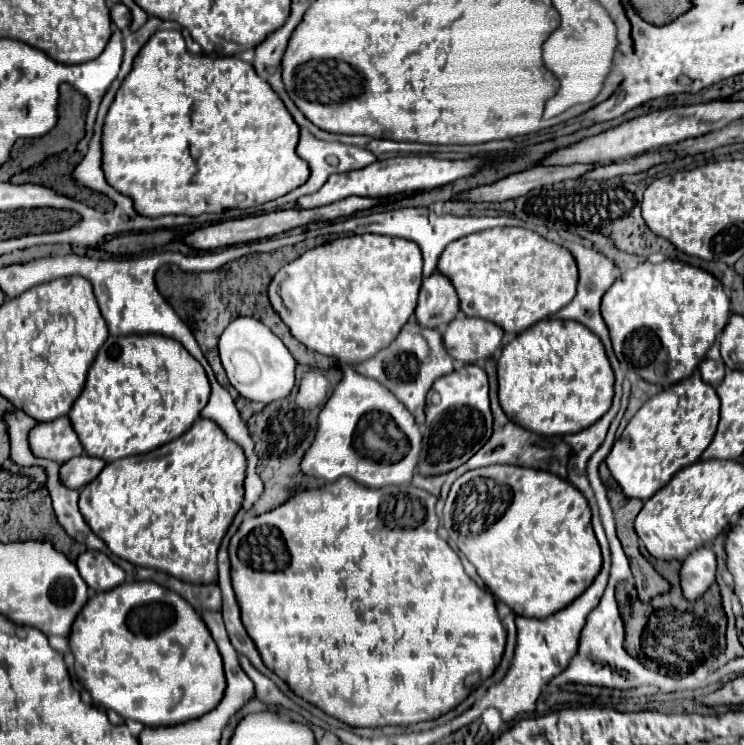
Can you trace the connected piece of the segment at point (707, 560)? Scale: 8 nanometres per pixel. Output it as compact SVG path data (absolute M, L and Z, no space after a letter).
M698 548L692 552L680 570L682 592L688 600L696 600L708 590L716 578L716 554L710 548Z

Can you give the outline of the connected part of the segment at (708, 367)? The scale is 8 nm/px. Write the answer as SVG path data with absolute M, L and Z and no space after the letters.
M710 358L702 360L702 364L700 364L700 376L702 376L702 380L708 382L710 386L716 388L716 386L720 384L720 380L724 378L724 374L726 374L724 362L714 362L714 360L710 360Z

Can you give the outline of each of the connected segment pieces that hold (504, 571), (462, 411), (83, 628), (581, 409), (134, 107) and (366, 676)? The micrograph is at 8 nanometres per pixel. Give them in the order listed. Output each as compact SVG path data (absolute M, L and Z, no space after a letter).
M484 466L484 468L476 468L476 470L470 470L470 472L462 474L452 484L452 488L448 492L448 498L446 498L446 506L444 506L444 528L446 528L448 536L456 542L456 546L460 548L460 552L474 564L476 572L488 584L488 588L502 602L506 602L514 610L514 614L520 614L520 616L548 618L550 614L556 614L558 610L562 610L568 604L572 604L572 600L576 600L594 582L594 578L598 576L598 572L602 568L602 554L600 554L600 546L598 546L598 540L596 540L592 524L590 524L590 508L588 508L586 498L568 480L562 480L560 476L556 476L552 472L546 472L546 470L522 468L522 466Z
M478 364L462 366L434 382L426 396L426 424L422 428L422 452L418 472L444 474L462 466L492 436L492 410L488 400L488 376Z
M132 582L132 584L120 584L118 588L114 590L108 590L108 592L100 592L100 594L94 594L88 604L82 608L80 616L76 618L74 626L72 626L72 632L70 632L70 648L74 652L74 670L78 674L78 678L84 682L84 686L90 690L92 698L94 698L94 704L104 708L104 710L116 710L122 718L126 720L136 720L136 722L142 722L146 726L172 726L172 724L180 724L180 722L188 722L188 720L196 720L200 716L204 716L206 712L210 712L218 702L220 702L220 696L224 696L224 664L222 664L222 656L218 652L218 646L216 642L212 640L212 634L208 632L202 616L176 592L156 584L156 582Z
M542 320L518 334L496 362L500 406L510 420L539 436L564 436L598 422L612 406L614 372L600 338L584 324Z
M158 30L146 46L140 50L140 54L134 60L132 72L122 82L110 110L104 122L104 136L102 136L102 148L104 148L104 174L108 176L108 182L126 196L134 198L134 208L142 212L142 216L158 218L164 214L186 214L186 216L200 216L204 212L222 212L222 210L234 210L234 208L252 208L260 206L268 200L276 200L294 188L302 186L310 178L308 164L296 154L296 144L300 138L300 128L294 122L292 114L286 110L280 96L272 90L272 86L260 78L250 62L240 60L238 56L226 56L226 58L214 58L208 54L190 54L184 42L184 36L180 30Z
M340 478L322 488L294 494L286 504L272 512L246 518L230 540L232 586L240 600L244 626L254 640L264 664L274 670L306 702L318 706L328 716L350 726L410 726L424 720L436 720L456 708L466 696L498 668L506 648L506 628L498 616L492 594L476 586L462 568L458 554L438 536L438 516L434 512L436 496L414 486L388 486L372 490L356 484L352 478Z

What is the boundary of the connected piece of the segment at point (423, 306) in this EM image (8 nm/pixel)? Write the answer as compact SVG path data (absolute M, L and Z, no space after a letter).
M434 272L424 278L420 298L416 306L416 320L428 328L444 328L460 310L458 294L450 278L442 272Z

